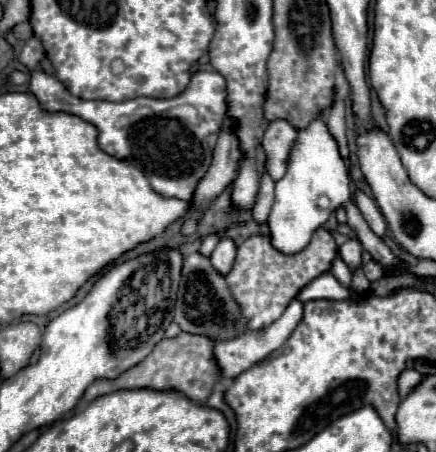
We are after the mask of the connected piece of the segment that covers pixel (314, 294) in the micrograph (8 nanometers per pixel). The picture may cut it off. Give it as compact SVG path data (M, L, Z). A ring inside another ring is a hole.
M325 272L319 278L311 280L297 294L297 298L301 302L309 302L309 300L347 300L347 302L359 302L361 300L359 294L355 294L353 290L341 286L331 272Z

